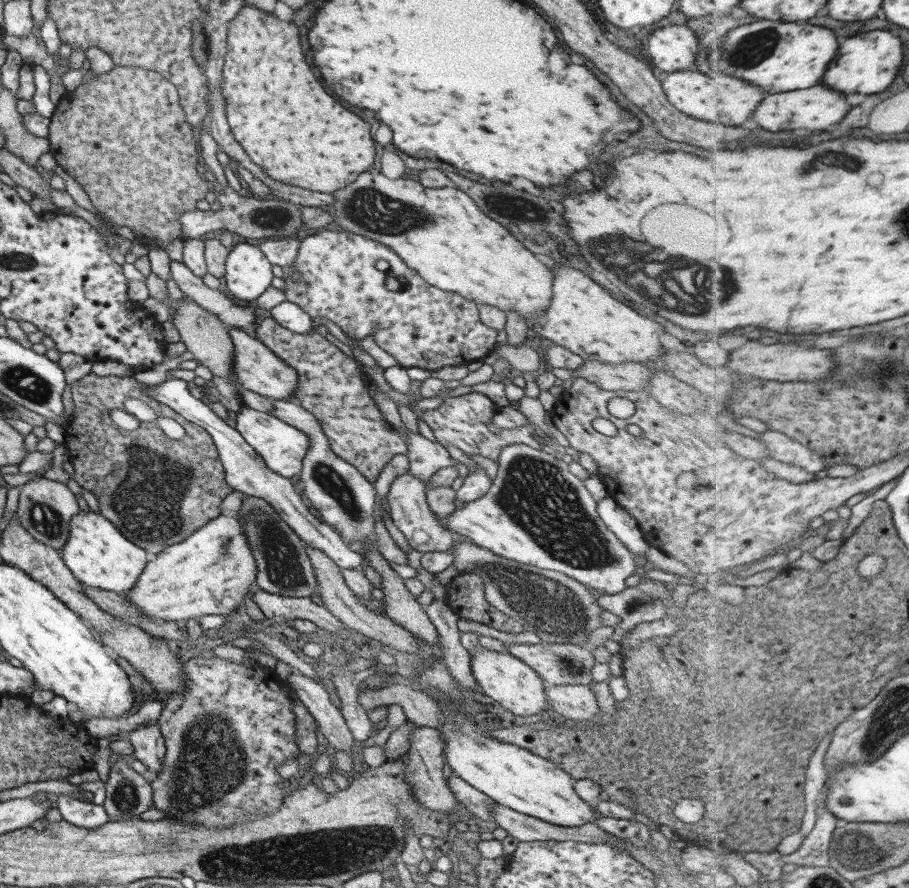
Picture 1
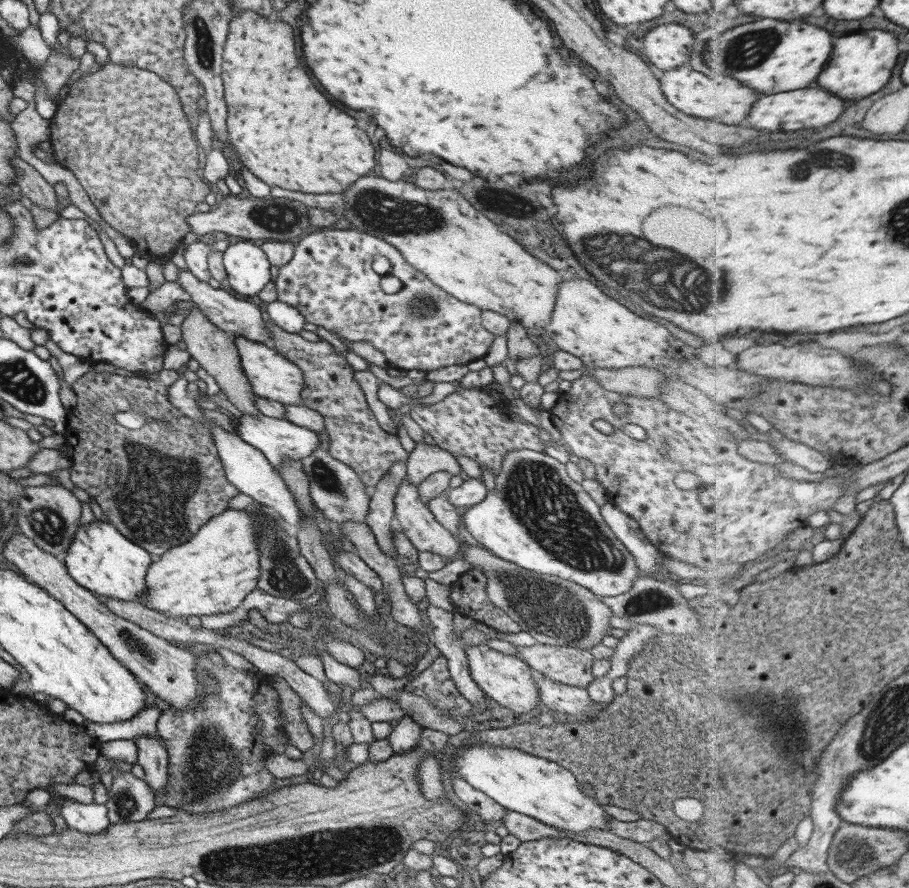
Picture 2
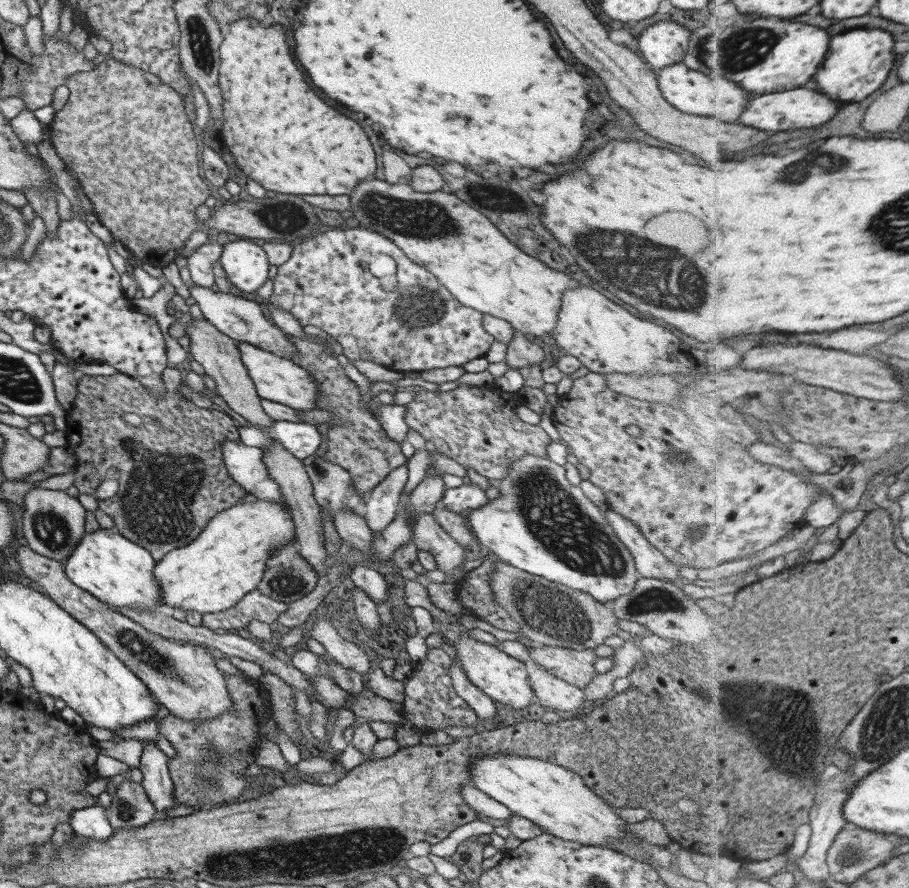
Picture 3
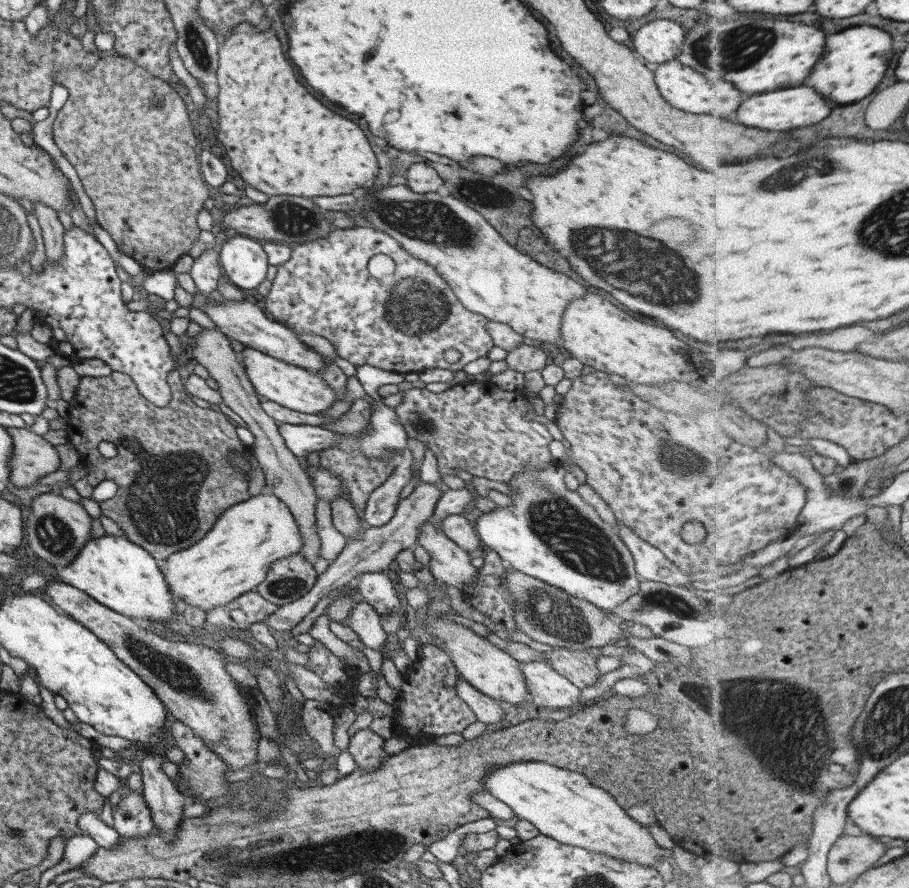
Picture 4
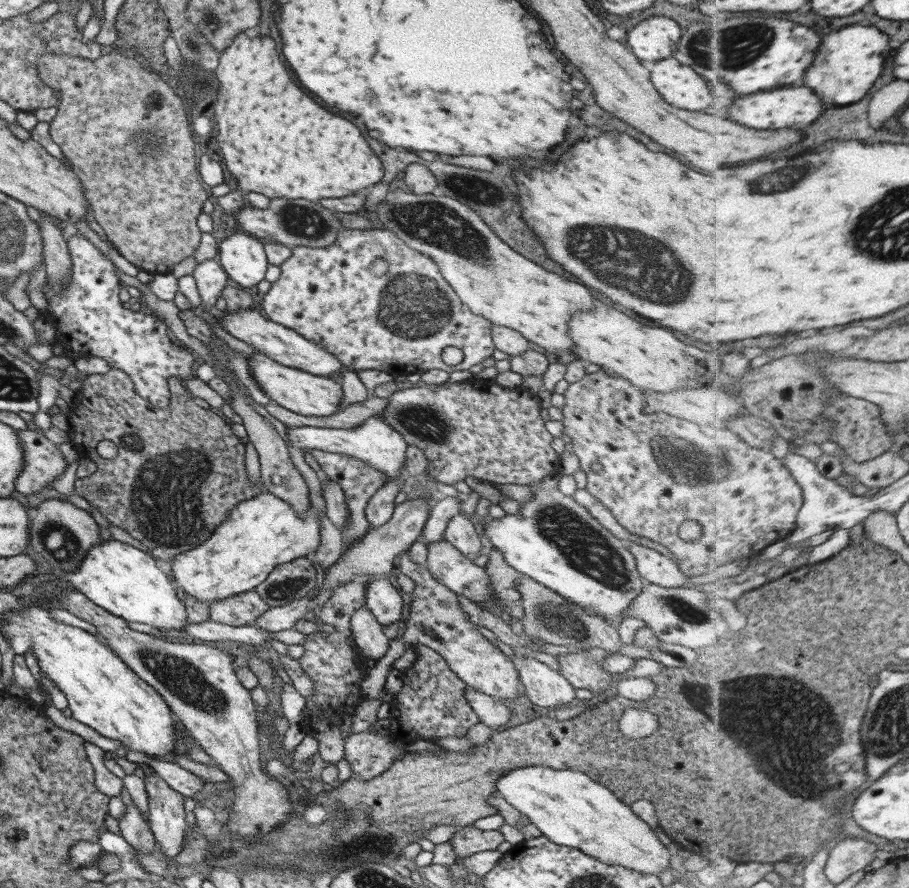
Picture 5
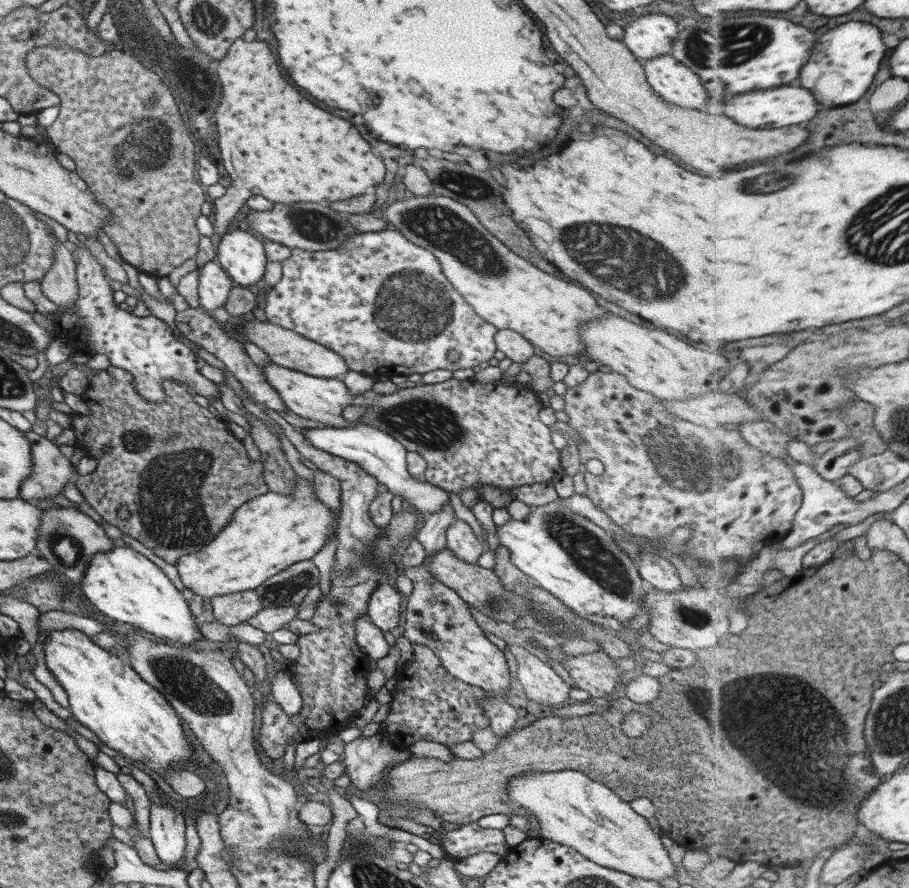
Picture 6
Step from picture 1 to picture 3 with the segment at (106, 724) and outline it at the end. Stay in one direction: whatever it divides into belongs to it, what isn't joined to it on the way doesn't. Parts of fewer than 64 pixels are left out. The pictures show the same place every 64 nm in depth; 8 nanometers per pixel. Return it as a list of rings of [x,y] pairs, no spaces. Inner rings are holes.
[[[152,716],[142,722],[137,722],[126,726],[127,728],[113,732],[108,729],[98,728],[98,726],[87,725],[86,732],[97,742],[111,741],[114,736],[120,736],[125,739],[133,739],[140,742],[154,741],[169,759],[176,756],[176,750],[164,736],[160,734],[158,721]]]

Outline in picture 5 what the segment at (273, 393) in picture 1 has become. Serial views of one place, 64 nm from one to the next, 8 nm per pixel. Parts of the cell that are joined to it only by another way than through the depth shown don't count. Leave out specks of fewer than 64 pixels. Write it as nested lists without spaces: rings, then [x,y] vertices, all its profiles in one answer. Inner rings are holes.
[[[254,353],[247,360],[249,361],[253,379],[272,402],[291,410],[293,413],[313,417],[327,417],[338,412],[337,405],[343,401],[343,394],[346,392],[341,383],[327,376],[321,377],[320,375],[284,366],[262,353]]]

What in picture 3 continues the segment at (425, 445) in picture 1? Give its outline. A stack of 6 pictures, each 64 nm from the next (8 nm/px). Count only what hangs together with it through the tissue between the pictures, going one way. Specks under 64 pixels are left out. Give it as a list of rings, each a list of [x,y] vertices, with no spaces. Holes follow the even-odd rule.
[[[425,448],[419,451],[415,451],[412,458],[408,459],[406,463],[408,466],[408,478],[407,484],[403,488],[403,494],[411,494],[420,482],[423,482],[428,472],[428,467],[434,465],[437,472],[440,474],[450,474],[452,476],[465,477],[468,472],[464,466],[460,466],[458,462],[444,456],[444,454],[438,454],[438,451],[434,451],[434,454],[430,454]]]

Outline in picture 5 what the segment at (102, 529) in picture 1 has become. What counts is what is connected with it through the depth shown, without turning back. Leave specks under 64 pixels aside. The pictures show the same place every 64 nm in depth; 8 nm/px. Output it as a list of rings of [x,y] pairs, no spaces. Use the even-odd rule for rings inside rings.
[[[116,539],[93,546],[73,571],[64,571],[62,580],[70,582],[89,601],[128,622],[150,624],[160,630],[188,628],[186,606],[176,595],[176,587],[147,552]]]

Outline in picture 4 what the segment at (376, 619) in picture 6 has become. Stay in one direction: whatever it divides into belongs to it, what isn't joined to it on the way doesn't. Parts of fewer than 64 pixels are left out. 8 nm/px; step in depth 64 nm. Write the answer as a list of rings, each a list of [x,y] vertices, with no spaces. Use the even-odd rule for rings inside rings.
[[[367,572],[359,574],[354,581],[354,588],[361,599],[370,604],[381,616],[400,611],[400,600],[392,582],[382,572]]]

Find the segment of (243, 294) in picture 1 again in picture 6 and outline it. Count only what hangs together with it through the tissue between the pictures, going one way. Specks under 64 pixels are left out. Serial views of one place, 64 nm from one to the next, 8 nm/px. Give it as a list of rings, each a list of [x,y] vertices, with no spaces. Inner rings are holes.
[[[234,226],[231,233],[222,237],[216,252],[216,262],[228,273],[237,286],[255,285],[266,272],[266,243],[244,226]]]

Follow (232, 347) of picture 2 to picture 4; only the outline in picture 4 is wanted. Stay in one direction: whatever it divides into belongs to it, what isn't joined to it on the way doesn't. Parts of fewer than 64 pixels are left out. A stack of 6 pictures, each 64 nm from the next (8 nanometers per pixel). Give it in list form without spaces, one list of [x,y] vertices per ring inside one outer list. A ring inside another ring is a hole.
[[[204,327],[193,338],[196,343],[196,347],[193,348],[193,356],[197,364],[206,367],[209,376],[217,382],[217,390],[221,394],[224,404],[236,412],[246,422],[248,430],[251,430],[254,434],[255,443],[252,448],[266,478],[266,490],[288,506],[296,520],[298,529],[300,529],[302,541],[304,541],[300,553],[314,564],[321,556],[321,545],[318,528],[316,528],[317,497],[315,496],[313,484],[310,482],[310,477],[300,466],[296,456],[285,445],[284,438],[279,433],[279,427],[276,425],[274,418],[268,416],[261,407],[262,402],[259,401],[259,396],[247,377],[247,370],[242,363],[240,354],[232,349],[228,337],[219,330],[210,330]]]

